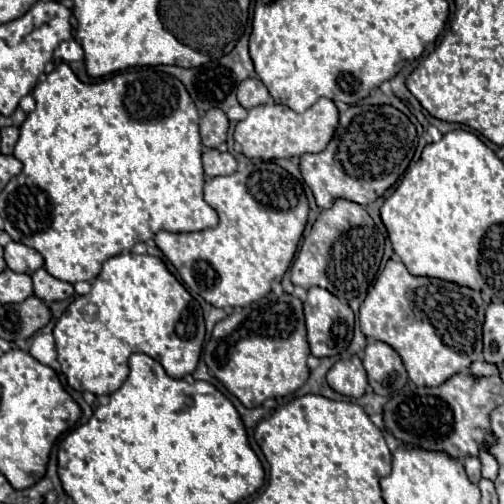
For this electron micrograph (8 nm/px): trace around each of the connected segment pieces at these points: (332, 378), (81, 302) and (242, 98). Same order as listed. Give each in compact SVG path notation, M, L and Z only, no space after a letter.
M359 358L339 360L335 366L327 372L329 386L349 398L359 398L367 390L367 374Z
M127 252L103 264L91 292L69 304L53 334L67 384L77 392L101 396L113 394L127 380L127 360L135 352L159 358L173 378L191 374L201 356L205 322L199 302L167 270L161 258Z
M247 78L237 88L237 100L239 100L239 104L243 108L249 110L249 108L271 102L271 94L269 94L269 90L265 88L265 84L259 78Z

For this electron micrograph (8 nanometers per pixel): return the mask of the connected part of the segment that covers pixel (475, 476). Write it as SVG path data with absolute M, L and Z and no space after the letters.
M469 456L467 462L465 462L465 470L467 470L469 480L477 484L479 478L481 478L481 460L479 460L479 456Z

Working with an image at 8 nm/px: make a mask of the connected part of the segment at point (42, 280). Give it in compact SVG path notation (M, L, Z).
M39 268L33 274L33 286L35 286L35 296L45 300L45 302L55 302L55 300L67 300L73 296L73 284L63 282L53 278L45 268Z

